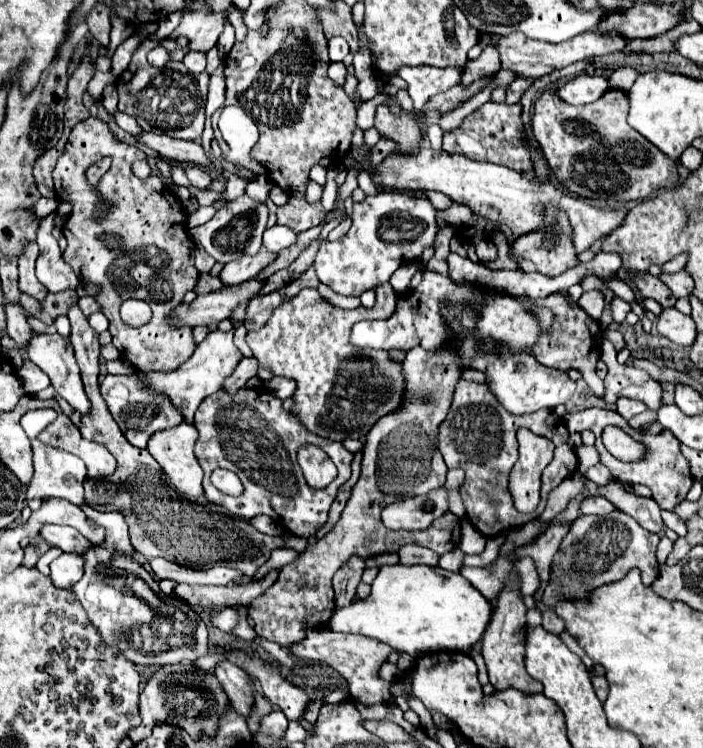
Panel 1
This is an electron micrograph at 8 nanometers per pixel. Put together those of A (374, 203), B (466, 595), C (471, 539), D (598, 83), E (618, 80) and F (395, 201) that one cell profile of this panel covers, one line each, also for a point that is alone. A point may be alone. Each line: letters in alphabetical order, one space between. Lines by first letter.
A F
B
C
D
E

